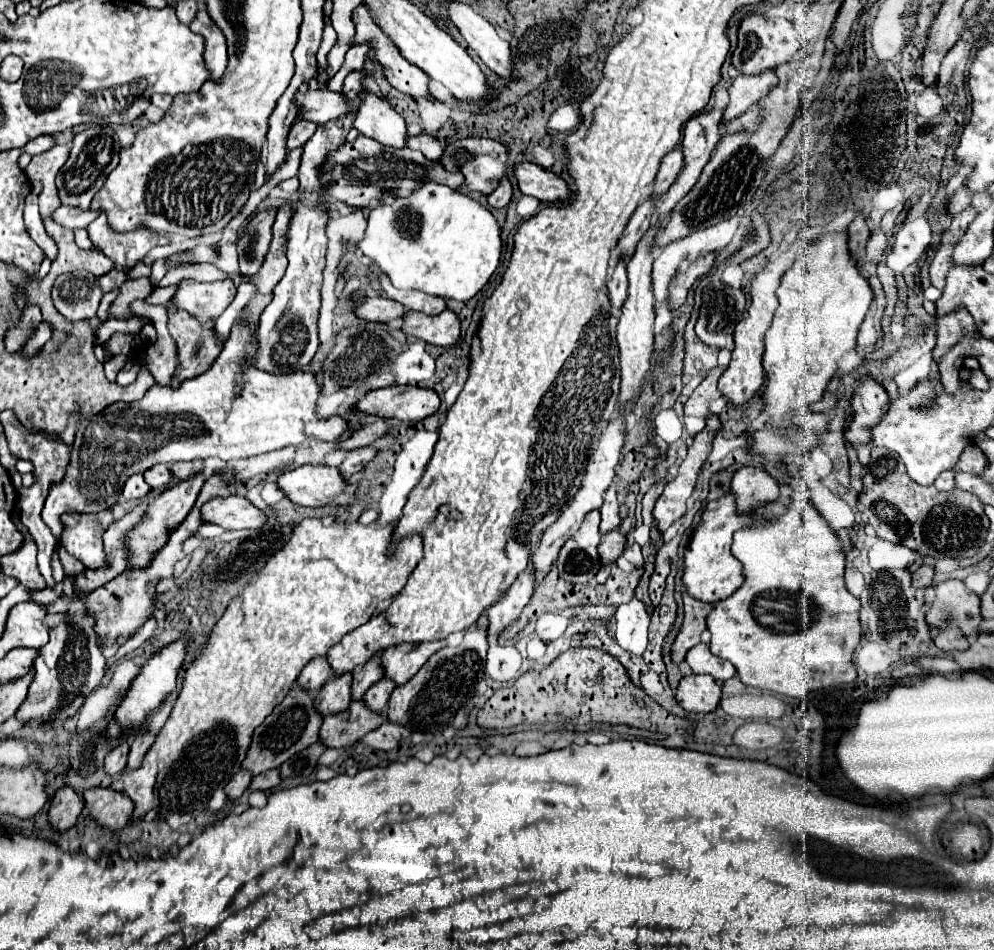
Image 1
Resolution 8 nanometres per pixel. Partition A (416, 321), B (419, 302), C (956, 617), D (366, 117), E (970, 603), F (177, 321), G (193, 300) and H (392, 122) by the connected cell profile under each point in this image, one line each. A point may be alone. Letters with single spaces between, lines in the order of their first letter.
A
B
C E
D H
F
G

